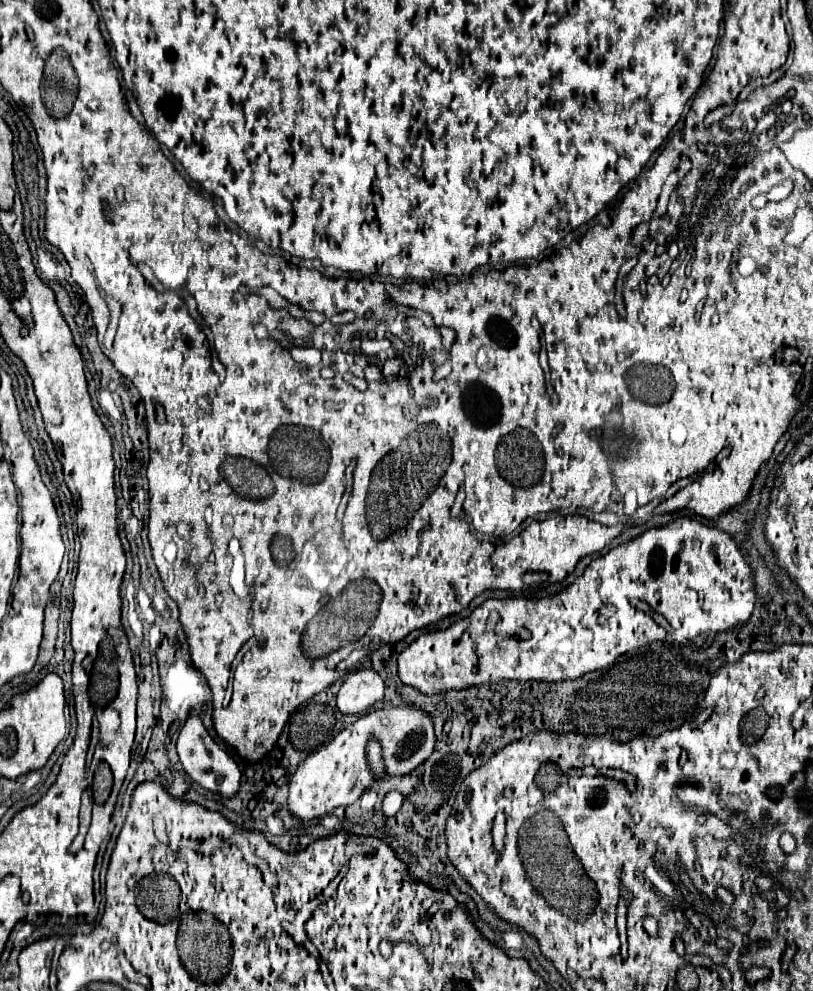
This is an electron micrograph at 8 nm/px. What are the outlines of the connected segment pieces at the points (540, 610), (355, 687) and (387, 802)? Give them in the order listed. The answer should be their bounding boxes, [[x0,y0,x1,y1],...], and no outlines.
[[398,515,754,695],[336,669,384,715],[382,791,404,817]]

